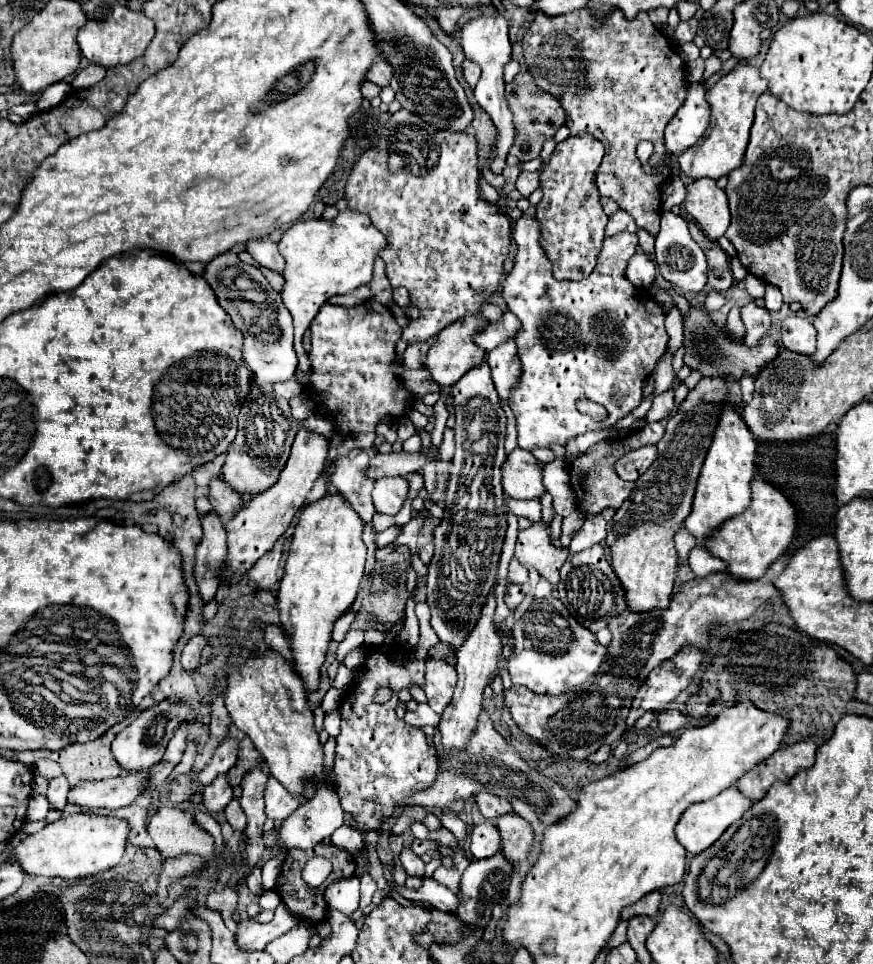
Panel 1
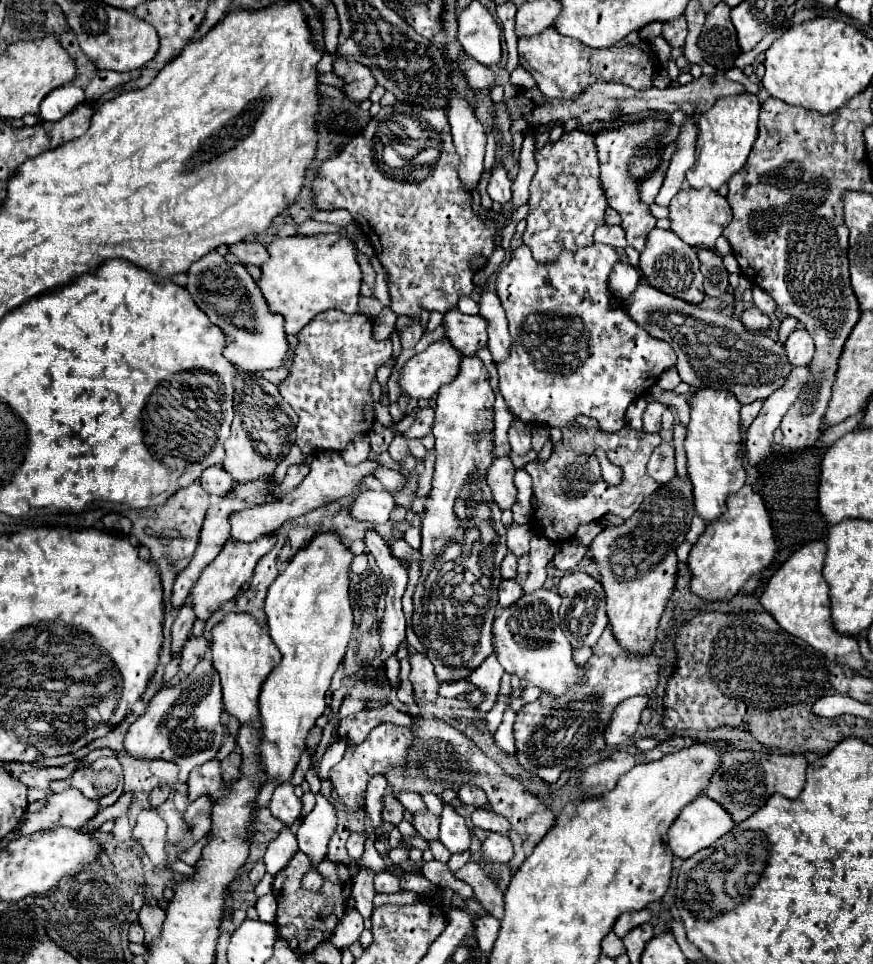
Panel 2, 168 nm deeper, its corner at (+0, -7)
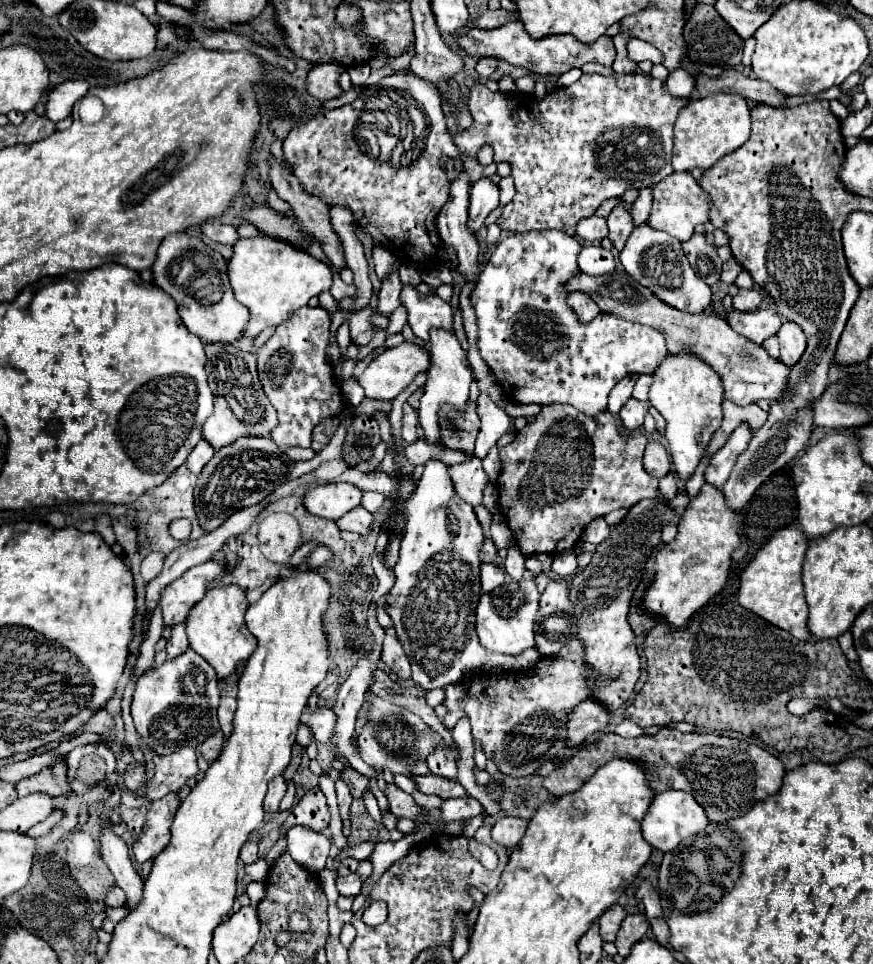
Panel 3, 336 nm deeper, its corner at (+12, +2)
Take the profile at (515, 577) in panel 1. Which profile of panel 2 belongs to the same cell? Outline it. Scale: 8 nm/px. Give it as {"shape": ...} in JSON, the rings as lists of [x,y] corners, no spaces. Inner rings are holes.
{"shape":[[[509,551],[501,563],[501,575],[503,579],[515,579],[517,577],[517,557]]]}

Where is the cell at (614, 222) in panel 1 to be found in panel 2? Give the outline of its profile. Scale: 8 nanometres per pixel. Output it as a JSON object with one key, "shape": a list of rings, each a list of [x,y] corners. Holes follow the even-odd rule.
{"shape":[[[603,225],[599,231],[595,231],[595,241],[597,243],[607,243],[613,247],[627,247],[625,239],[625,229],[621,225]]]}

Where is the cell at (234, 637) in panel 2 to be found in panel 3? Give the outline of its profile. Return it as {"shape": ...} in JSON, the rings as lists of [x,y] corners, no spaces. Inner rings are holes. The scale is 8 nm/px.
{"shape":[[[215,586],[205,592],[205,596],[191,608],[187,614],[185,626],[189,634],[191,650],[195,650],[199,656],[203,656],[217,672],[219,678],[229,676],[237,670],[241,662],[245,662],[257,648],[255,636],[247,630],[245,624],[245,612],[247,612],[247,598],[245,592],[239,586]]]}

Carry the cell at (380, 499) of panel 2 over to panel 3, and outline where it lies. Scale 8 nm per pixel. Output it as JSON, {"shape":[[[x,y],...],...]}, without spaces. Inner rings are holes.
{"shape":[[[341,482],[313,486],[303,494],[303,506],[311,514],[329,520],[337,520],[345,512],[359,506],[359,500],[361,490],[355,488],[353,484],[341,484]]]}

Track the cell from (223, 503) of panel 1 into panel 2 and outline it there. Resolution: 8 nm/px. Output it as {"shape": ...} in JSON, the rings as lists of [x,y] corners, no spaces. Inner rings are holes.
{"shape":[[[211,467],[203,473],[201,477],[201,485],[209,495],[217,495],[217,497],[227,497],[227,493],[231,493],[235,481],[219,467]]]}

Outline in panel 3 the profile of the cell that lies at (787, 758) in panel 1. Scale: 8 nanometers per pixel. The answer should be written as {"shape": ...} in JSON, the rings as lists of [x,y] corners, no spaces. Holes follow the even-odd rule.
{"shape":[[[661,728],[655,736],[639,736],[629,740],[623,740],[613,732],[601,734],[591,744],[579,748],[571,760],[557,766],[549,776],[545,776],[543,786],[557,798],[577,792],[599,766],[617,756],[643,764],[649,786],[657,794],[675,788],[695,796],[695,800],[707,812],[709,822],[725,822],[743,816],[753,806],[753,802],[761,802],[779,792],[785,776],[781,760],[755,744],[745,744],[743,740],[735,740],[729,736],[683,734],[673,728]]]}

